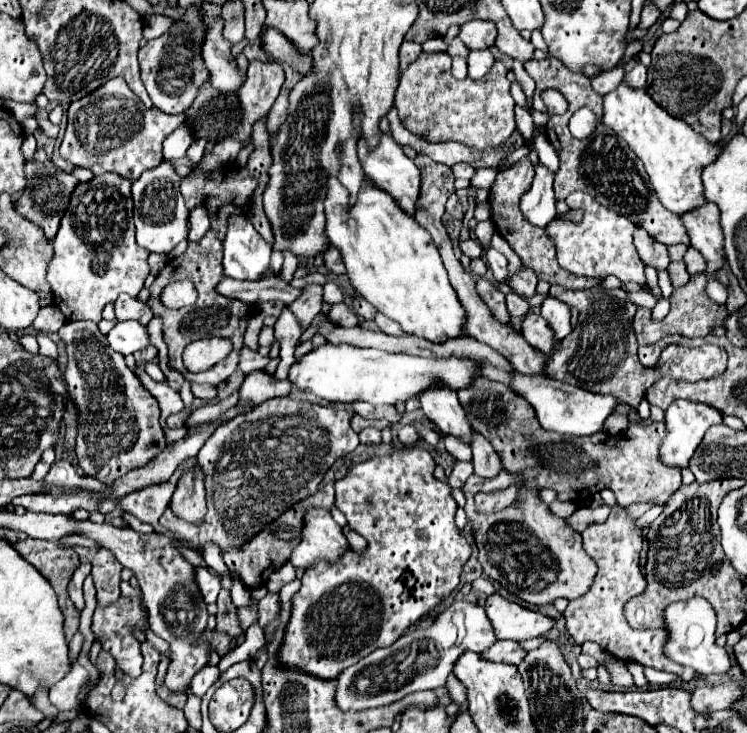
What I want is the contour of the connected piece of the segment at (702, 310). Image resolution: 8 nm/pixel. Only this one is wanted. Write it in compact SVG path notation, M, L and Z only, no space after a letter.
M697 274L697 278L691 278L685 286L675 288L675 290L671 292L671 308L669 308L669 314L667 314L663 320L659 320L659 322L655 322L655 320L651 318L651 310L639 308L639 310L637 310L637 340L639 340L639 344L655 344L657 340L661 340L661 338L667 336L667 334L707 336L707 334L711 334L711 330L713 330L715 326L723 326L725 316L727 316L727 308L715 304L715 302L707 296L705 286L707 286L705 274Z

